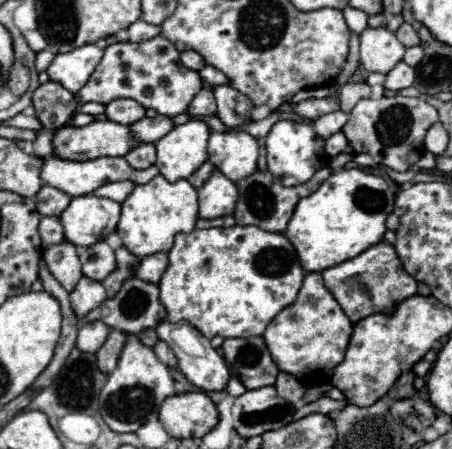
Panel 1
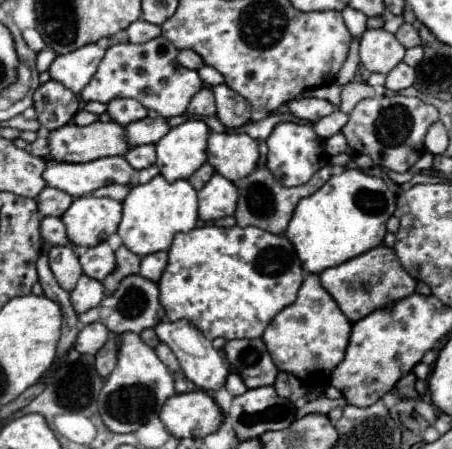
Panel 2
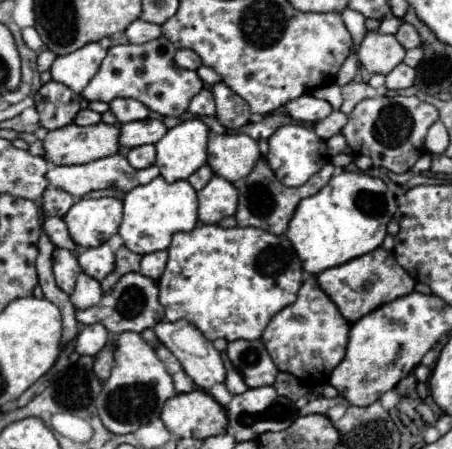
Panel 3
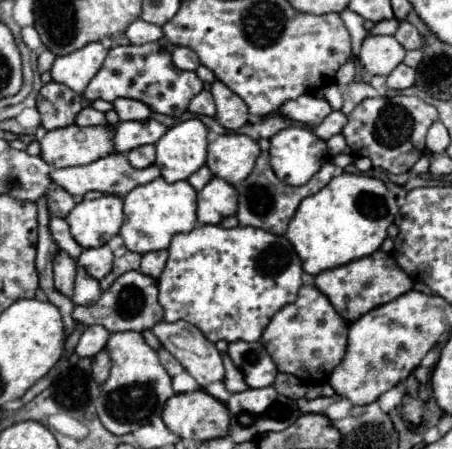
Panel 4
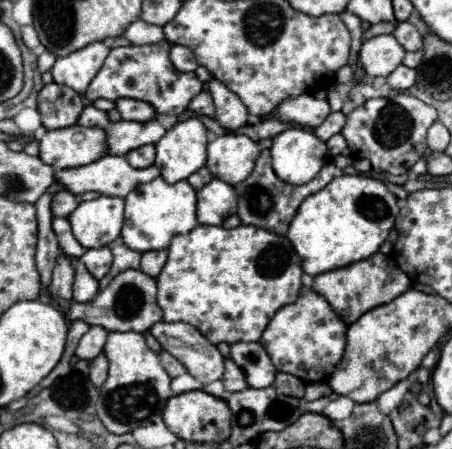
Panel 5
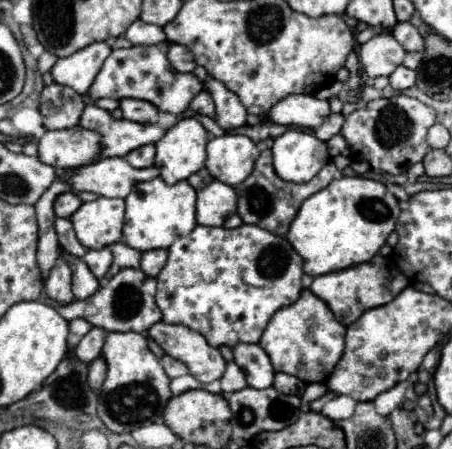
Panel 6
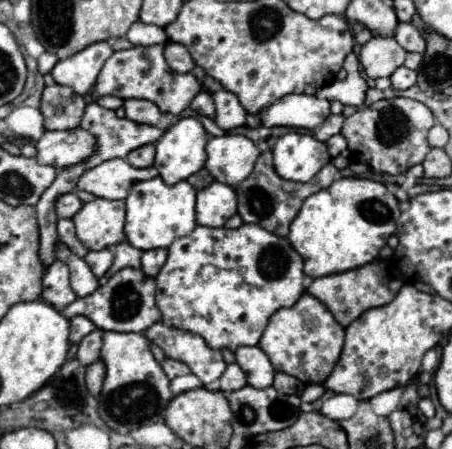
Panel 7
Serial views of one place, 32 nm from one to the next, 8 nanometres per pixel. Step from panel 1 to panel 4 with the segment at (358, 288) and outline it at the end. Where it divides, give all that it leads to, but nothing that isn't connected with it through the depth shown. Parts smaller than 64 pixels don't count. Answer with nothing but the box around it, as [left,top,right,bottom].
[314,250,414,322]

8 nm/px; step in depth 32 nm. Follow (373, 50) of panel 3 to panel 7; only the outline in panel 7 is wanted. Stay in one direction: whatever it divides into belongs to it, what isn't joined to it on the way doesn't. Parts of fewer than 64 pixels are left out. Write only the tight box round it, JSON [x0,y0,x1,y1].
[360,36,406,78]

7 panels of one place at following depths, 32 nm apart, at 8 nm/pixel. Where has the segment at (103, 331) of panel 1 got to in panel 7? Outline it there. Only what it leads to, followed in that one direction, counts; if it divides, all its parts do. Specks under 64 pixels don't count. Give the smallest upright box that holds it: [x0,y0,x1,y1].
[76,328,104,366]

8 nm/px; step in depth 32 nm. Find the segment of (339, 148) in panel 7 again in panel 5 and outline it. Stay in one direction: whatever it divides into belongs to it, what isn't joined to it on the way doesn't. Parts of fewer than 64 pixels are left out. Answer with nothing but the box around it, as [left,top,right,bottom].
[326,134,348,158]

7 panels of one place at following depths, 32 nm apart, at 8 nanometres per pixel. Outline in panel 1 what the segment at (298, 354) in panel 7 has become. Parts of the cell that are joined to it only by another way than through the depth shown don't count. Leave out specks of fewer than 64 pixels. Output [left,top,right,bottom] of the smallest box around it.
[264,272,354,384]

